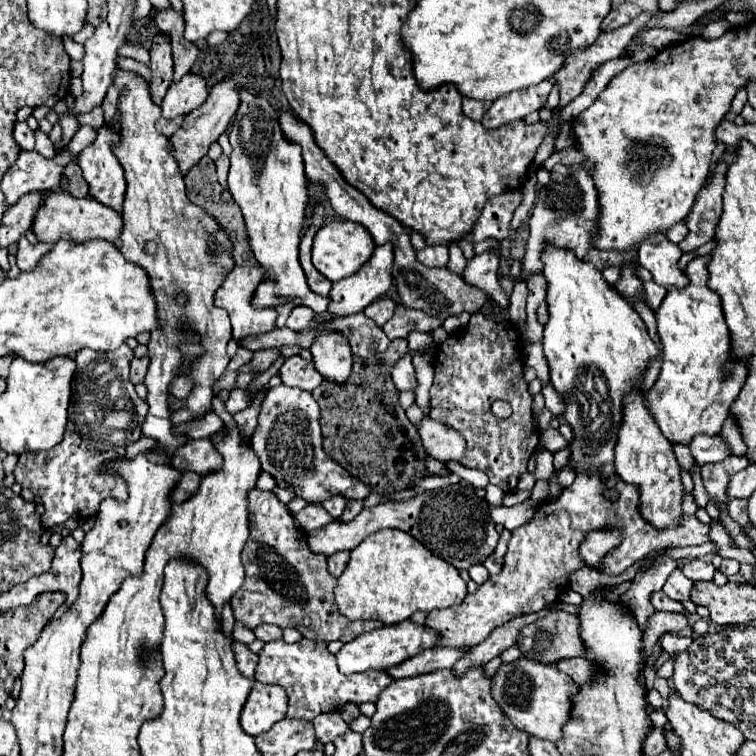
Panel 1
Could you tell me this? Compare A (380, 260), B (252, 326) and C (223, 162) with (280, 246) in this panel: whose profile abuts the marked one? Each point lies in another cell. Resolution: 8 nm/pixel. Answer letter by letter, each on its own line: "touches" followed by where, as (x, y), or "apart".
A: touches (328, 305)
B: touches (257, 288)
C: touches (228, 172)

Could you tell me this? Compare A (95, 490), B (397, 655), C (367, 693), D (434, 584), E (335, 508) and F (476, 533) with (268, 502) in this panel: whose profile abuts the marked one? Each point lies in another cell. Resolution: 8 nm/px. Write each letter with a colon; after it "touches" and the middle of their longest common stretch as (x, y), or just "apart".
A: apart
B: touches (364, 633)
C: touches (314, 640)
D: touches (347, 617)
E: apart
F: touches (312, 549)

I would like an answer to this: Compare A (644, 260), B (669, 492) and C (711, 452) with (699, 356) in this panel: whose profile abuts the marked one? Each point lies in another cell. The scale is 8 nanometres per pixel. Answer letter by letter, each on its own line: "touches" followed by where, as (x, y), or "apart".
A: touches (681, 287)
B: touches (656, 423)
C: touches (703, 434)

